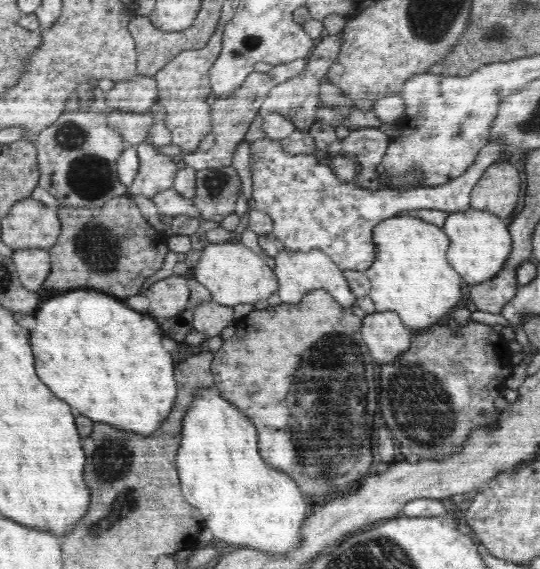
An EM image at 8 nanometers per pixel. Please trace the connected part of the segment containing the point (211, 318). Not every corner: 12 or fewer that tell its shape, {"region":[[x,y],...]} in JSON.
{"region":[[203,302],[194,329],[209,337],[233,321],[233,307]]}

